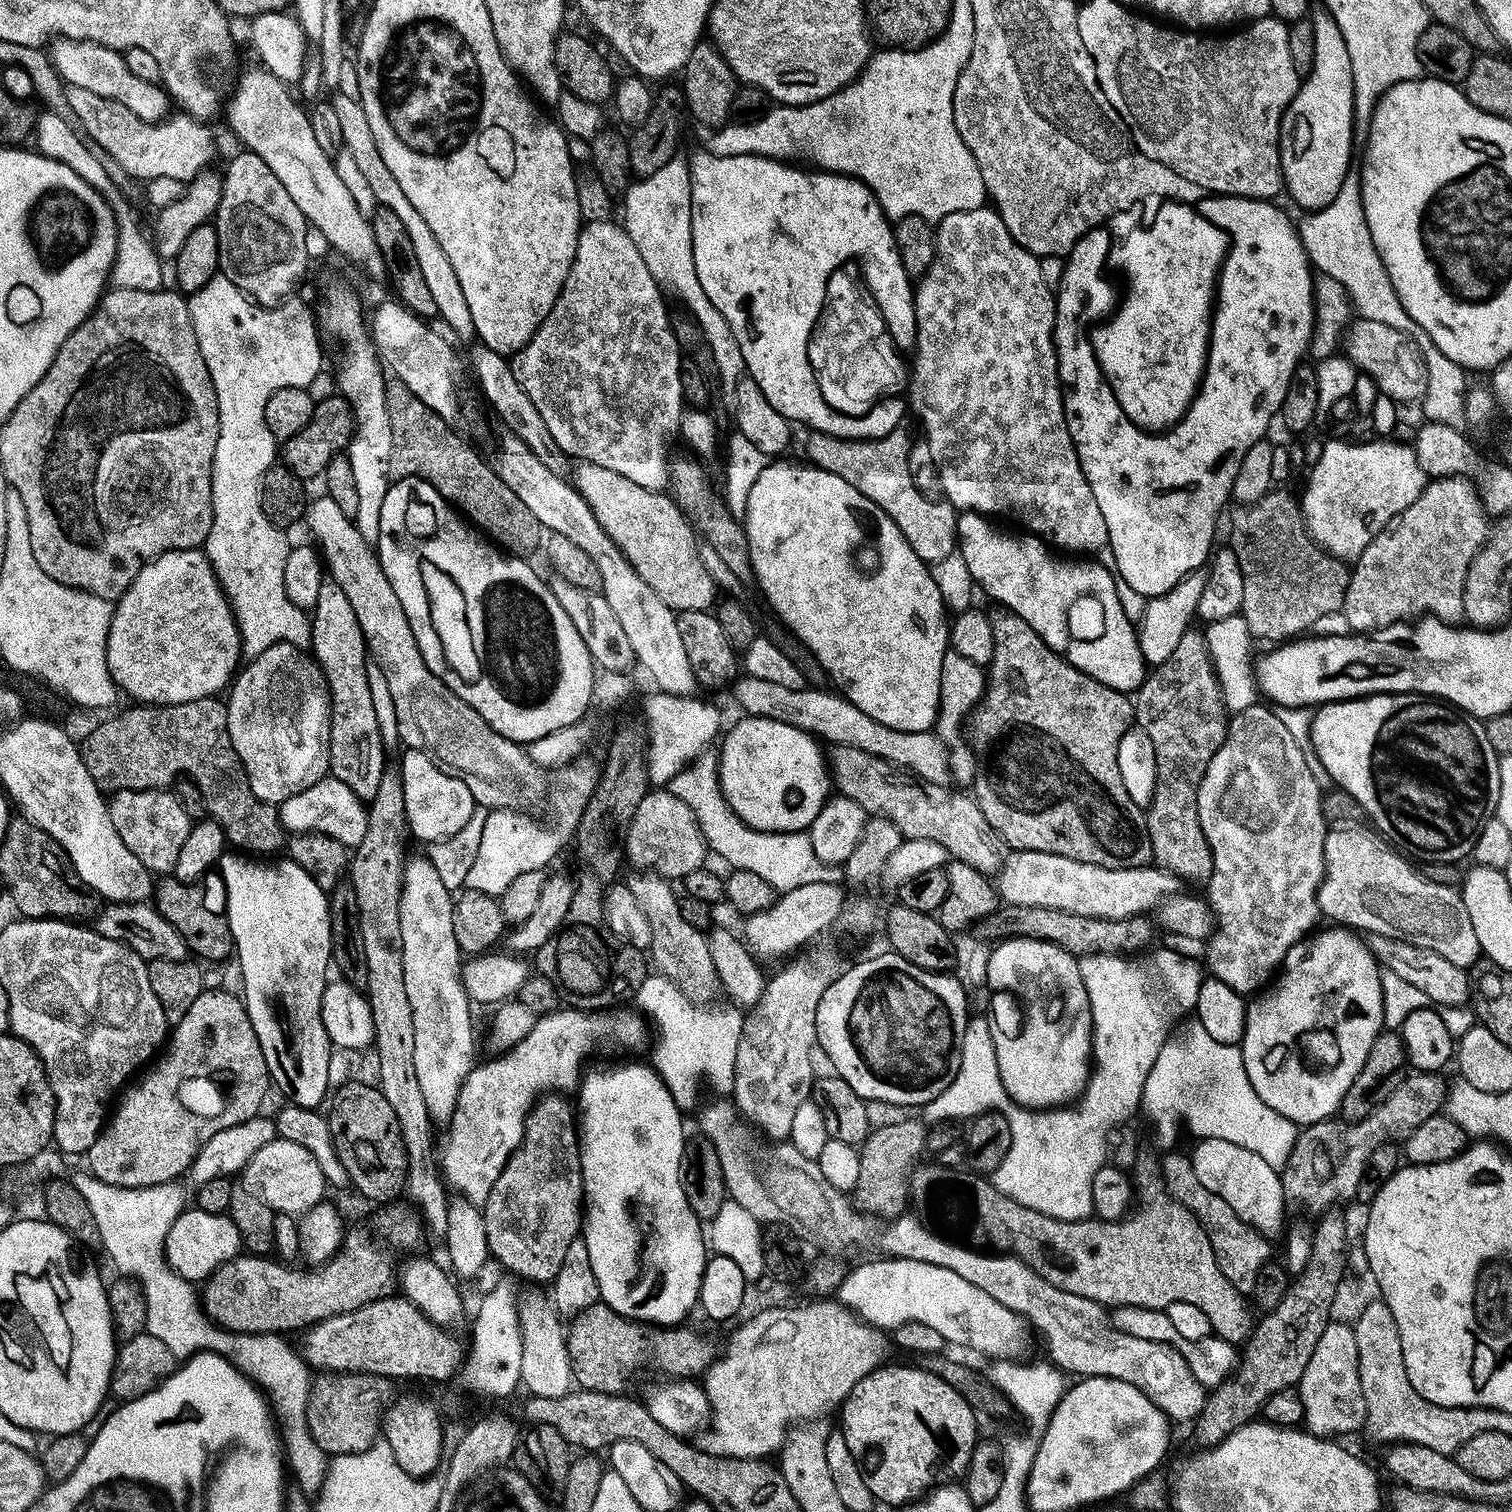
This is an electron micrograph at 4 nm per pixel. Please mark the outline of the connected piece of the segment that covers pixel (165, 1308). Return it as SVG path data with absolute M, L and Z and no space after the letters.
M83 1175L75 1178L74 1185L82 1198L86 1198L90 1210L94 1210L103 1251L108 1251L113 1266L120 1271L117 1273L135 1280L144 1289L146 1331L160 1339L177 1361L187 1361L202 1352L217 1352L226 1356L243 1376L257 1385L278 1421L286 1464L291 1475L292 1472L296 1475L295 1487L301 1488L310 1498L319 1496L330 1457L314 1442L306 1418L314 1379L308 1363L297 1349L295 1352L284 1341L287 1339L283 1335L228 1332L213 1323L201 1307L201 1297L194 1284L184 1280L165 1260L167 1231L186 1208L181 1185L173 1182L145 1188L119 1188L102 1182L97 1176Z

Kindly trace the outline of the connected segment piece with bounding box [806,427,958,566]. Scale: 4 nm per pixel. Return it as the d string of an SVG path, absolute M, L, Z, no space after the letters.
M903 427L877 440L848 440L844 436L831 436L828 432L813 431L808 440L807 463L846 478L854 490L866 494L870 502L881 508L892 519L894 526L902 530L906 542L918 554L918 558L931 566L946 554L957 551L957 509L947 502L935 504L920 493L912 468L908 465L908 436Z

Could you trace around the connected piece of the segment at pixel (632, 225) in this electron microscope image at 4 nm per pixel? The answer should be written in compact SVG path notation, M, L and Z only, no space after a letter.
M677 158L666 162L662 170L654 174L637 179L629 184L627 192L623 193L624 200L624 220L622 226L630 234L634 246L638 246L638 254L642 254L642 262L646 262L646 270L654 277L660 286L660 291L672 296L676 300L681 300L688 307L690 315L696 319L698 327L704 331L704 336L708 339L708 348L712 351L712 360L716 363L716 372L720 375L720 384L725 388L726 393L732 394L738 386L741 377L745 375L746 369L742 350L738 350L738 342L722 314L706 298L706 290L702 290L702 282L698 282L698 274L694 270L694 254L692 253L692 235L690 234L690 222L692 221L692 173L687 159Z

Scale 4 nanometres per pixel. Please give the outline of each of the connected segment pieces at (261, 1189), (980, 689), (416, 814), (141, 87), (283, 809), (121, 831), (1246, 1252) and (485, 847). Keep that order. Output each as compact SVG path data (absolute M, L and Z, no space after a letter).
M275 1138L262 1146L243 1168L242 1178L243 1187L266 1202L266 1206L270 1206L273 1212L282 1215L299 1218L325 1199L326 1181L322 1166L314 1154L310 1154L310 1150L304 1146L298 1146L298 1142Z
M949 648L944 652L942 660L942 674L939 676L939 706L934 725L936 736L945 744L949 753L949 773L960 784L971 785L976 777L976 754L975 749L962 742L959 735L962 732L962 722L969 717L973 707L983 699L984 690L987 687L987 677L983 667L962 654Z
M413 748L403 753L404 766L399 769L404 784L407 831L423 842L438 841L457 834L470 820L477 806L476 799L466 790L466 782L454 778L435 764L426 754Z
M56 38L51 41L50 55L52 64L56 67L56 75L61 81L65 80L65 85L82 86L82 90L90 90L93 94L100 95L101 98L110 98L114 102L126 106L126 110L130 110L130 114L138 114L138 118L143 120L159 122L169 115L168 104L170 105L170 97L167 91L160 84L146 82L142 78L137 78L126 66L123 55L117 49L107 48L98 42L90 42L89 40Z
M331 774L318 782L314 782L314 786L306 786L306 790L286 798L278 806L278 809L280 823L292 834L298 832L321 832L338 842L342 842L344 847L349 850L355 850L366 836L368 808L365 801L356 797L354 790L350 790L350 786L346 786L346 782L342 782L337 776Z
M117 789L109 799L108 813L114 828L118 830L119 837L122 838L122 842L126 843L126 848L143 865L147 866L150 872L164 876L175 871L179 851L189 838L189 830L192 829L193 821L190 820L179 797L173 791L167 789L122 791Z
M1168 1150L1163 1153L1164 1180L1169 1191L1185 1204L1194 1213L1209 1235L1210 1244L1213 1246L1214 1258L1226 1274L1226 1278L1239 1292L1251 1294L1254 1290L1254 1278L1258 1278L1258 1270L1262 1270L1264 1264L1273 1259L1272 1248L1268 1245L1269 1237L1258 1231L1251 1224L1242 1222L1218 1194L1206 1190L1202 1182L1194 1174L1194 1166L1187 1155L1184 1156L1177 1150Z
M585 758L571 761L570 766L563 769L564 780L569 784L568 809L564 817L553 828L547 828L536 820L528 817L529 813L514 808L497 808L489 811L486 826L483 827L482 842L478 849L478 856L471 867L467 887L477 892L484 892L487 896L500 897L518 878L518 874L526 874L526 870L544 870L547 864L560 852L564 843L573 839L576 825L580 823L580 816L584 812L590 794L596 788L598 779L597 765L592 765Z

